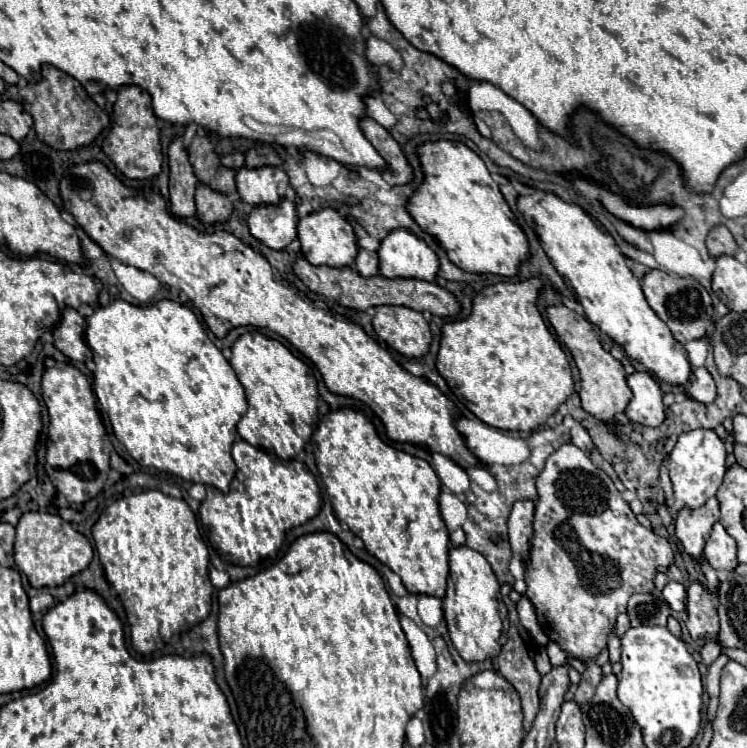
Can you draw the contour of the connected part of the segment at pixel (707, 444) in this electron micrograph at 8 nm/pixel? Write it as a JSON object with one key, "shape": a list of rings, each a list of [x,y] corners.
{"shape":[[[693,429],[689,433],[679,435],[679,441],[673,447],[669,461],[669,475],[675,497],[681,499],[691,509],[701,507],[721,487],[725,477],[725,459],[727,459],[725,445],[713,429]]]}

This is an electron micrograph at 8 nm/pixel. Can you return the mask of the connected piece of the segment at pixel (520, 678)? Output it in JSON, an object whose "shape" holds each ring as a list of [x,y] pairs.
{"shape":[[[509,583],[501,585],[501,597],[503,597],[503,601],[505,601],[507,609],[509,609],[509,639],[507,639],[507,643],[501,647],[501,653],[497,655],[497,667],[499,667],[499,673],[517,689],[517,693],[519,693],[519,697],[521,697],[521,705],[523,705],[523,715],[525,715],[523,727],[525,727],[525,731],[529,731],[531,725],[533,725],[533,719],[535,719],[535,715],[537,715],[537,711],[539,711],[539,695],[537,695],[537,689],[539,689],[539,683],[541,683],[541,675],[537,673],[535,661],[533,661],[531,655],[529,655],[529,647],[531,647],[531,643],[533,643],[533,641],[531,641],[531,635],[529,635],[529,631],[527,631],[527,629],[521,625],[521,621],[519,621],[517,605],[509,599],[511,589],[513,589],[513,585],[509,585]]]}

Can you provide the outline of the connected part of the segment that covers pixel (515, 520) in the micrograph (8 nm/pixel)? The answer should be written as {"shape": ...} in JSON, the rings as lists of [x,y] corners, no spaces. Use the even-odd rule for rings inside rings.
{"shape":[[[523,499],[513,505],[509,515],[509,541],[513,555],[517,559],[525,559],[531,535],[533,535],[533,501]]]}

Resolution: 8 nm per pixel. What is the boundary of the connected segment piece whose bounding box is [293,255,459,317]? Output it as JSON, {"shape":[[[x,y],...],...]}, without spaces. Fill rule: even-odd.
{"shape":[[[299,255],[295,259],[293,271],[313,293],[319,293],[319,295],[327,297],[329,301],[335,301],[343,307],[351,307],[351,309],[359,309],[359,311],[365,311],[365,309],[377,307],[377,305],[405,305],[415,311],[431,311],[433,315],[439,315],[439,317],[453,317],[459,311],[457,299],[449,291],[439,287],[437,283],[429,283],[429,281],[387,279],[383,275],[361,277],[353,267],[337,269],[337,267],[329,267],[329,265],[311,265],[303,255]]]}

